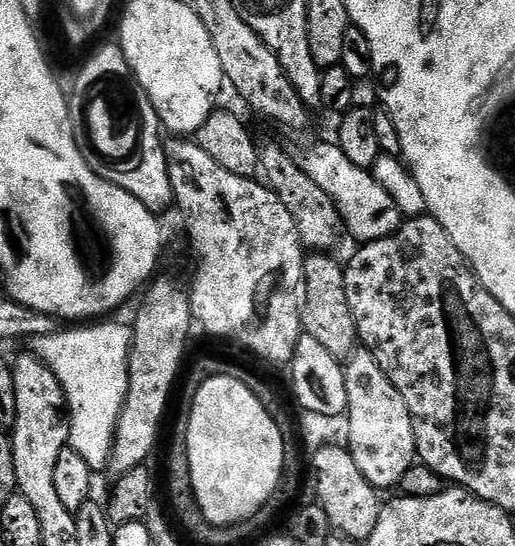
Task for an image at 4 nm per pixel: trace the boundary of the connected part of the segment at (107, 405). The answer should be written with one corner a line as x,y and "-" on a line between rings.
113,321
77,325
74,331
61,329
55,335
39,337
31,343
32,354
47,364
65,390
65,402
69,405
69,446
83,457
83,461
87,461
94,473
104,472
113,456
113,438
129,388
129,350
133,344
133,329
128,322
109,322

